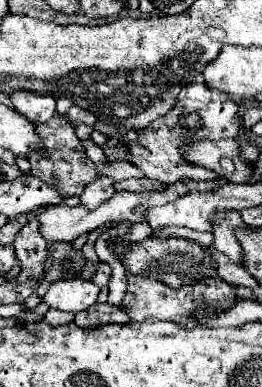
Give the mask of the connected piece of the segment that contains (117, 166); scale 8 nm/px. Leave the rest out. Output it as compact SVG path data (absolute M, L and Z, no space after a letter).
M109 161L107 165L97 165L99 175L109 175L115 181L121 179L141 179L143 173L129 161Z

